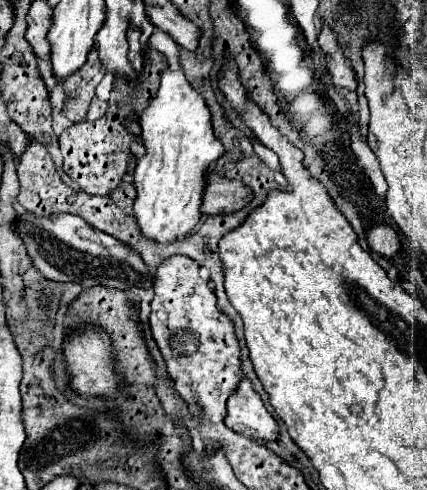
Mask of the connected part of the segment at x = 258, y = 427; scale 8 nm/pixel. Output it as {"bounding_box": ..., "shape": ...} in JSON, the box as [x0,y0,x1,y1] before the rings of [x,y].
{"bounding_box":[225,380,277,438],"shape":[[[243,380],[243,384],[239,384],[239,388],[227,400],[225,424],[233,432],[245,434],[249,438],[277,438],[277,424],[267,412],[261,396],[255,392],[251,380]]]}

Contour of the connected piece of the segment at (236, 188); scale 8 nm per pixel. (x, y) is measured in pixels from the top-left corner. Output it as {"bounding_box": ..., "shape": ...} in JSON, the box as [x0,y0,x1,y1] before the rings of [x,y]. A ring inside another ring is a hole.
{"bounding_box":[201,174,251,214],"shape":[[[207,174],[207,184],[203,190],[201,212],[203,214],[229,214],[243,208],[251,200],[251,190],[239,182],[221,178],[217,174]]]}

